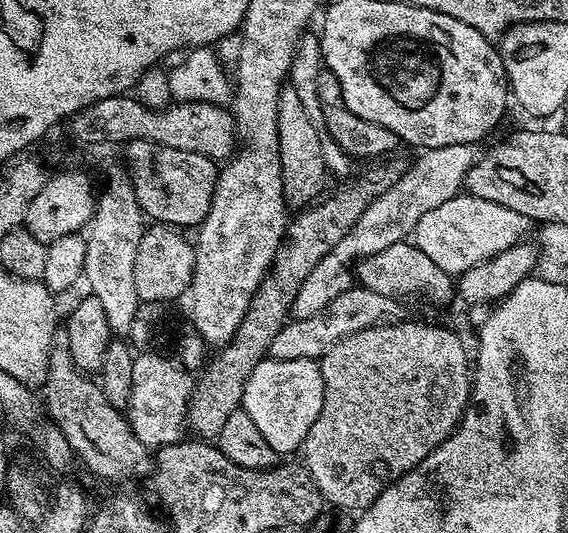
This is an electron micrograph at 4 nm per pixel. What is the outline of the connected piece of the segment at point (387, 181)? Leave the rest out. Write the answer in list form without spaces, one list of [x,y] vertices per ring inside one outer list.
[[[391,155],[386,159],[376,160],[359,178],[355,185],[347,186],[343,183],[340,189],[332,188],[322,199],[306,206],[297,217],[292,216],[287,223],[287,231],[283,234],[283,241],[271,261],[267,274],[261,279],[257,291],[253,297],[253,303],[249,305],[249,311],[245,319],[241,321],[241,327],[233,335],[231,342],[222,346],[215,358],[208,360],[202,366],[197,380],[191,390],[191,401],[187,405],[187,419],[192,434],[203,439],[218,438],[221,427],[225,427],[229,415],[241,408],[245,383],[249,383],[249,375],[253,375],[253,367],[261,363],[271,352],[273,338],[277,331],[286,325],[292,316],[291,308],[297,299],[297,291],[301,291],[301,283],[305,283],[309,271],[321,263],[321,259],[349,231],[353,231],[353,223],[365,215],[365,209],[369,207],[389,187],[393,187],[403,173],[406,173],[409,165],[402,161],[399,155]]]

